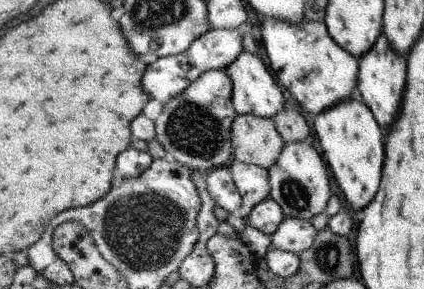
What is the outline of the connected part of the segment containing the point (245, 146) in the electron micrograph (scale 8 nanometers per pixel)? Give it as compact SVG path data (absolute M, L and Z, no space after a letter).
M237 115L232 124L232 160L255 164L268 170L284 149L272 118Z

